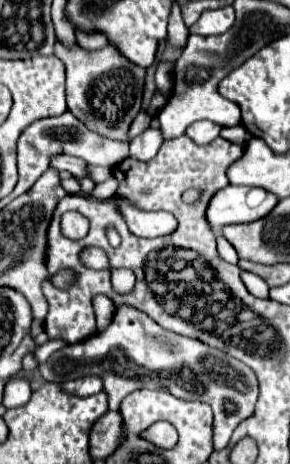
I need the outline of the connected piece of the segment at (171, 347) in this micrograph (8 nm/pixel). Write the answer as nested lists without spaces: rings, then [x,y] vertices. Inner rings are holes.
[[[122,306],[116,310],[110,326],[82,342],[64,346],[38,366],[48,382],[68,382],[86,374],[98,374],[106,382],[110,410],[118,412],[120,402],[134,390],[168,390],[176,398],[200,400],[214,410],[214,448],[228,446],[234,428],[254,414],[258,400],[258,378],[240,360],[222,350],[210,348],[194,338],[186,338],[160,328],[144,312]]]

